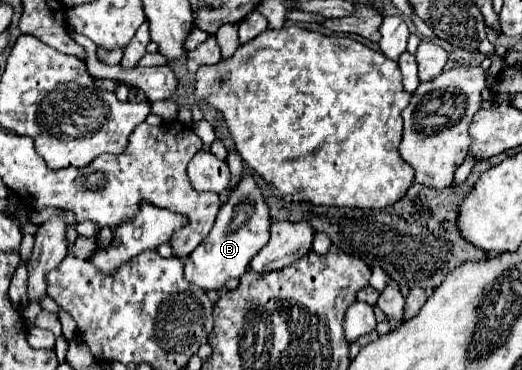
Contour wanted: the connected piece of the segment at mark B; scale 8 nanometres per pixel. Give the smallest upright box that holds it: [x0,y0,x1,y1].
[185,175,269,289]

